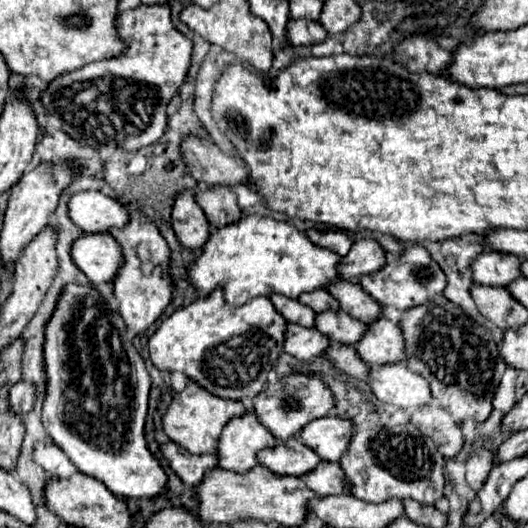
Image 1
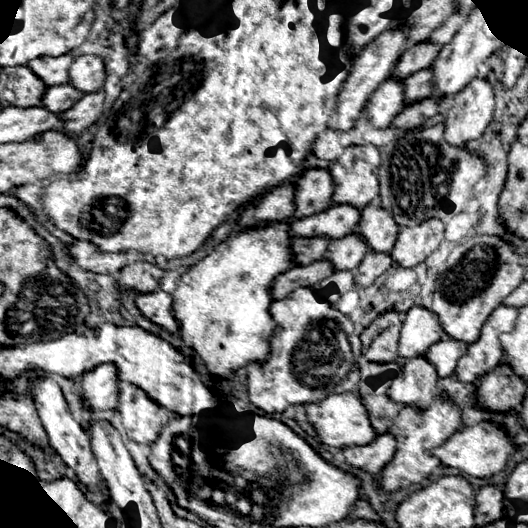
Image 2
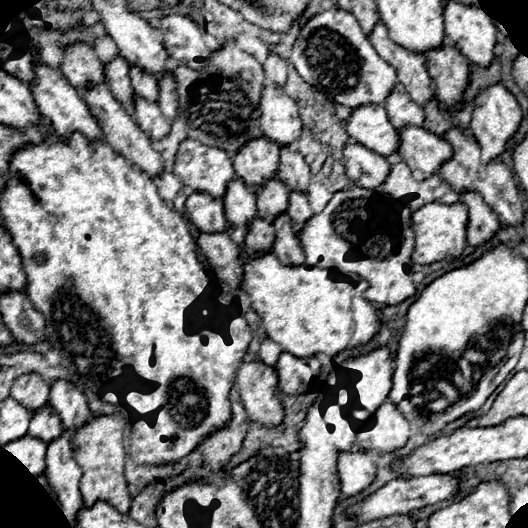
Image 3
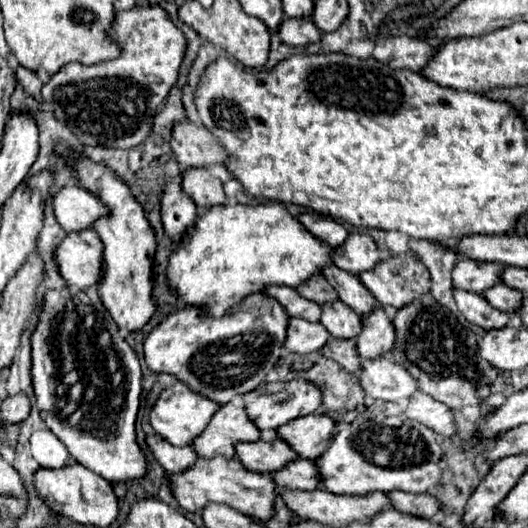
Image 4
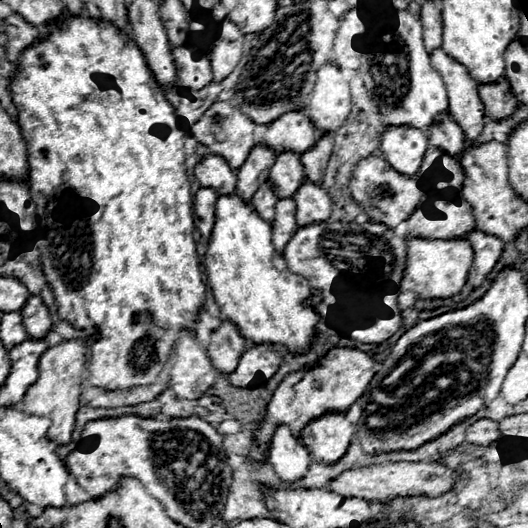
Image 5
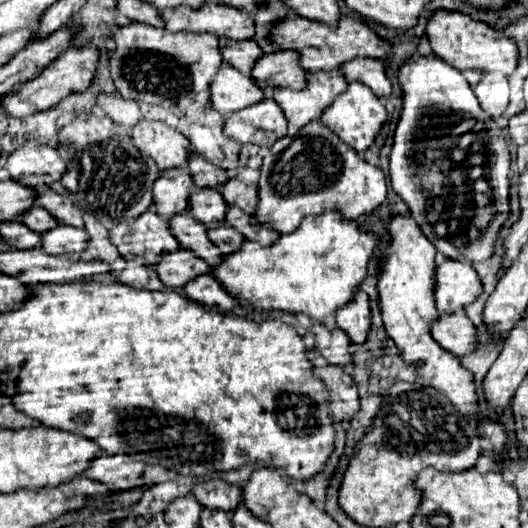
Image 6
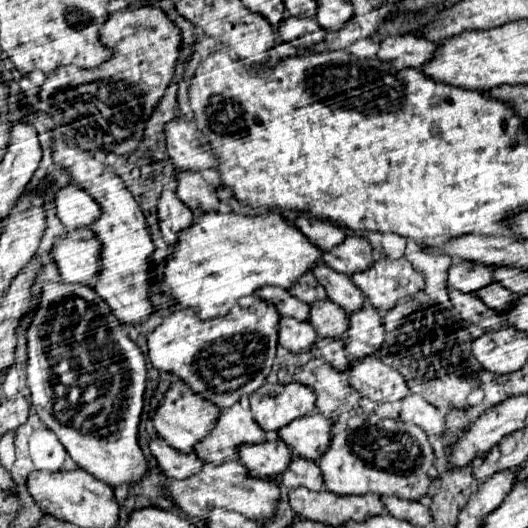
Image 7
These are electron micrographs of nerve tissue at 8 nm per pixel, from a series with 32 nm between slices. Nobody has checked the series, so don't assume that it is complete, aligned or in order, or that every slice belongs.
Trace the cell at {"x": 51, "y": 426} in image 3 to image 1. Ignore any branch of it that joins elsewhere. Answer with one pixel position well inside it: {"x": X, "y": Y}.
{"x": 301, "y": 4}

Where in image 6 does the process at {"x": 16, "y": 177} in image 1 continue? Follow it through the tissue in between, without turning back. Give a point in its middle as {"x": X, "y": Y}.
{"x": 520, "y": 351}

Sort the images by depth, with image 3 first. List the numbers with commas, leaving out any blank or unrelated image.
3, 2, 6, 7, 4, 5, 1

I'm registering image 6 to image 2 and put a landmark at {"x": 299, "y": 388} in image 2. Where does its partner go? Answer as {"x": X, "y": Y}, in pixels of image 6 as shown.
{"x": 350, "y": 167}

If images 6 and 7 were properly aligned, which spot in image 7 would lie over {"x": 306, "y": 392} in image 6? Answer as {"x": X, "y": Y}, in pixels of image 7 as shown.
{"x": 215, "y": 139}

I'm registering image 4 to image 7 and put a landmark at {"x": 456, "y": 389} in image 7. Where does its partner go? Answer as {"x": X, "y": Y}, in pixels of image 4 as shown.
{"x": 460, "y": 385}

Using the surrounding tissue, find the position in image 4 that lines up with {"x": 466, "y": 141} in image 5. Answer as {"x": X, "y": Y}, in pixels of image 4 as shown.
{"x": 288, "y": 490}

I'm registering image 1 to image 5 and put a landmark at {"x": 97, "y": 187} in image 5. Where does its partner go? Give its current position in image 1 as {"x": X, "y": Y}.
{"x": 398, "y": 136}

